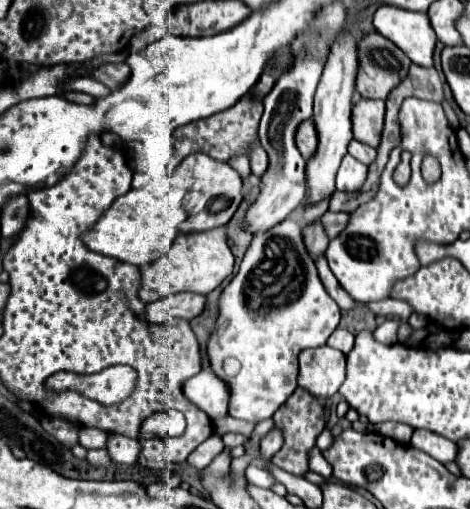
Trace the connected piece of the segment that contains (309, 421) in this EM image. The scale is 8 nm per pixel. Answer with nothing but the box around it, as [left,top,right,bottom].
[271,387,325,475]

